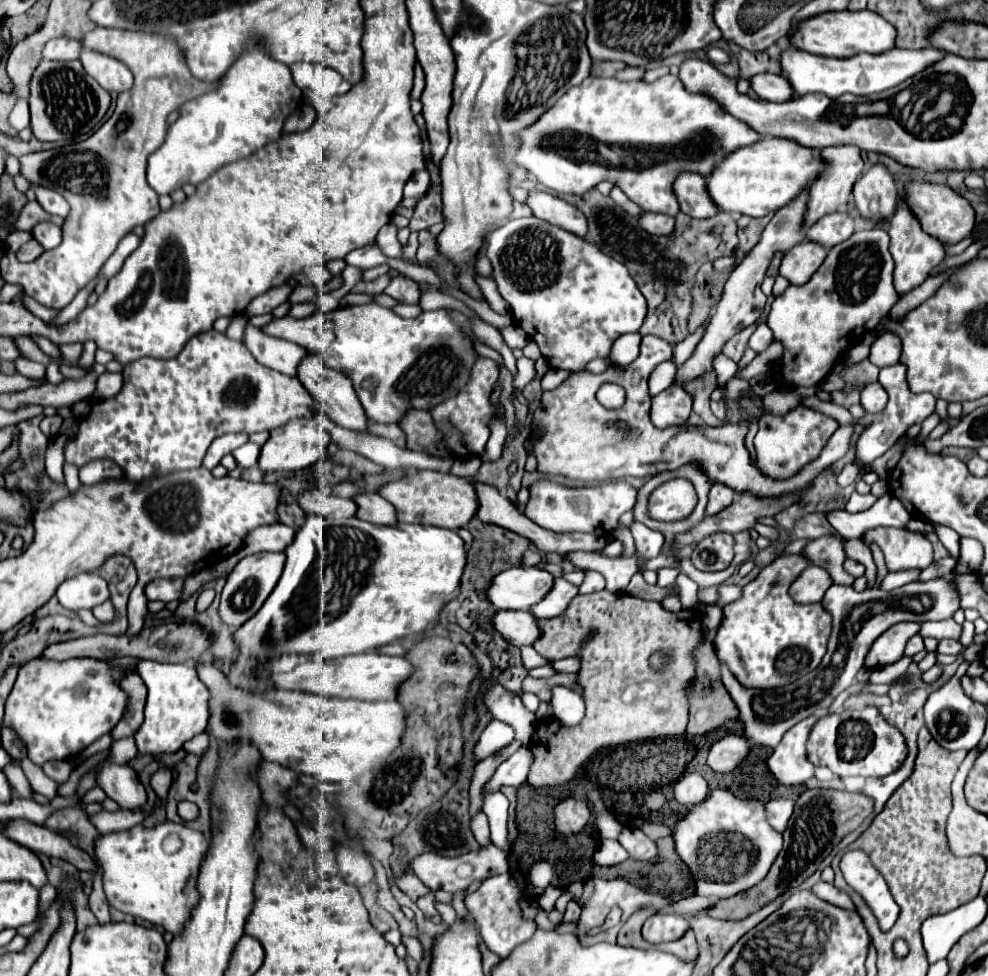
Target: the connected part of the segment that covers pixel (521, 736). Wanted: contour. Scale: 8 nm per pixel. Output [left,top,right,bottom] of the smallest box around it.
[482,683,536,742]

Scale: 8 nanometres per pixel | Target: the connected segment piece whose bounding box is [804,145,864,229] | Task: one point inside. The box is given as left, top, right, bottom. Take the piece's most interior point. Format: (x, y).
(844, 164)

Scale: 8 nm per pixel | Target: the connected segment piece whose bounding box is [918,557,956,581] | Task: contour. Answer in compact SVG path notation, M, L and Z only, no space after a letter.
M946 557L946 559L940 559L940 561L934 561L932 565L928 565L922 573L920 573L920 581L930 581L934 577L950 577L950 573L954 571L956 567L956 561L952 557Z

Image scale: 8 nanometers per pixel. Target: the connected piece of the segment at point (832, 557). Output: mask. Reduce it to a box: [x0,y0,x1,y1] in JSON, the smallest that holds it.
[801,535,854,585]

